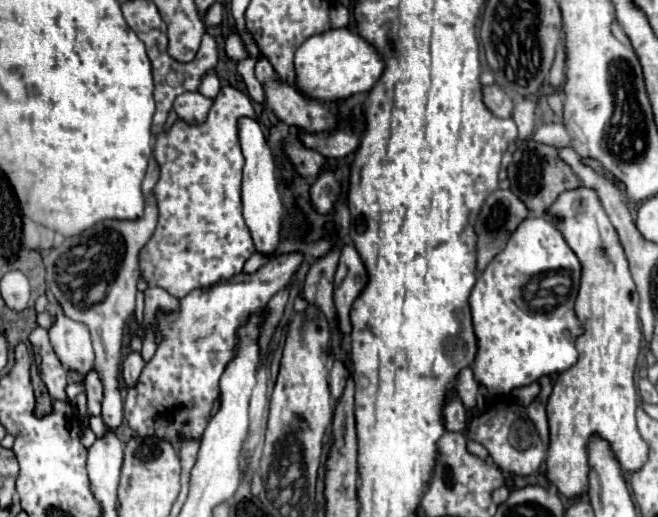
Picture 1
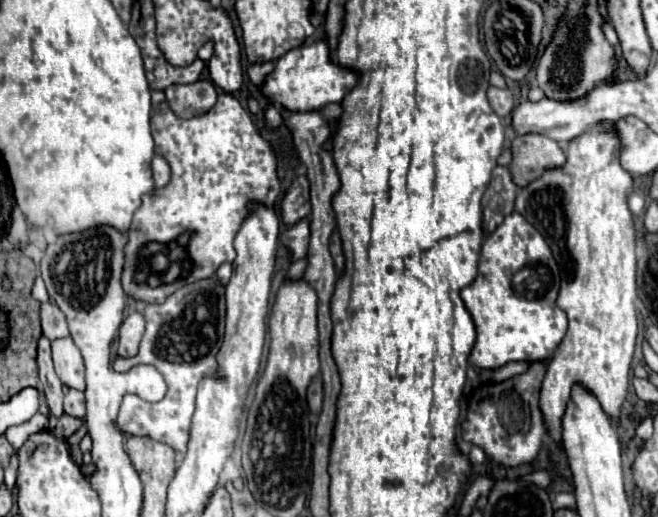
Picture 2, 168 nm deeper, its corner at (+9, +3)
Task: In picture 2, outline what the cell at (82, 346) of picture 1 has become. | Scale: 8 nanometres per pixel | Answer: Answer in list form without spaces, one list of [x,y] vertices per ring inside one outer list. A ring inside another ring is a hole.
[[[71,337],[55,339],[51,341],[51,351],[53,351],[55,373],[59,375],[59,379],[67,387],[83,391],[85,389],[85,365],[83,365],[83,357],[75,341]]]

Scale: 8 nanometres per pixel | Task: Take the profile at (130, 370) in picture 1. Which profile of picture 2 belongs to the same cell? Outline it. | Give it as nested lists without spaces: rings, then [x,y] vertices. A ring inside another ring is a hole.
[[[129,313],[127,319],[121,325],[119,331],[119,345],[117,345],[117,355],[119,357],[135,357],[141,337],[145,331],[145,319],[141,313]]]

